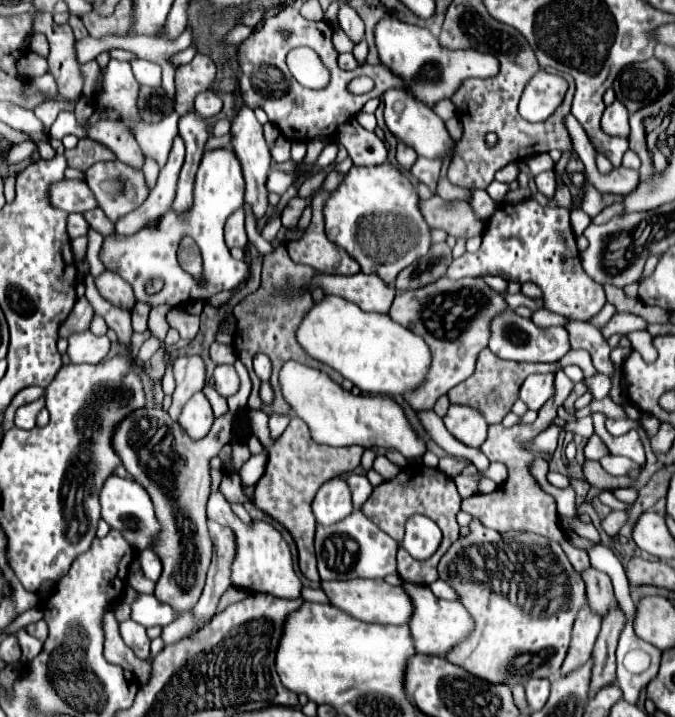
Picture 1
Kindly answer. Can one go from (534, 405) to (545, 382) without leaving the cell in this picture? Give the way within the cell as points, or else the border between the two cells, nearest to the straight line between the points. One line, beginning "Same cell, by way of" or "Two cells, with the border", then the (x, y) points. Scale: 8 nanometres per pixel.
Same cell, by way of (542, 394)

